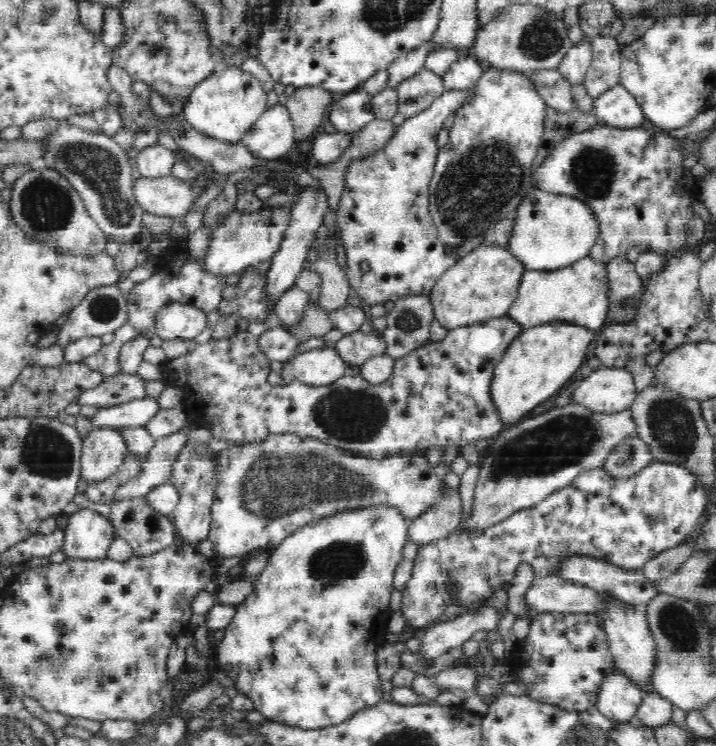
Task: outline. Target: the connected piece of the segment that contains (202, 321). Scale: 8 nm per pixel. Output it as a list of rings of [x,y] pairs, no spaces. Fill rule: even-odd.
[[[168,303],[155,316],[155,334],[163,340],[194,340],[206,328],[206,315],[194,305]]]

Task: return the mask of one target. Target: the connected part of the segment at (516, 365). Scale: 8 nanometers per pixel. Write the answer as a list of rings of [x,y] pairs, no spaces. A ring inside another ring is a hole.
[[[562,321],[523,329],[521,333],[495,366],[490,387],[490,398],[498,416],[506,424],[514,425],[524,421],[530,410],[544,404],[544,400],[554,396],[568,380],[572,380],[572,374],[584,362],[582,358],[587,356],[590,340],[596,336],[590,329],[563,324]]]

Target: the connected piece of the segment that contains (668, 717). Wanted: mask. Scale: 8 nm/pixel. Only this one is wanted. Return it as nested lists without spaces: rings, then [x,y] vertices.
[[[654,691],[645,695],[642,699],[637,708],[636,718],[630,724],[632,726],[647,726],[653,729],[666,723],[672,723],[673,705],[673,702]]]

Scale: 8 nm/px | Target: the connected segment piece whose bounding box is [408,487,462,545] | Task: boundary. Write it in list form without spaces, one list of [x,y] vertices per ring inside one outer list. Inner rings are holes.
[[[446,487],[444,497],[418,518],[413,518],[408,531],[412,543],[426,544],[459,530],[462,505],[459,492]]]

